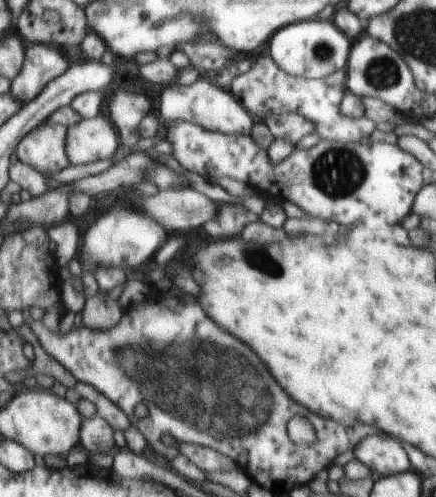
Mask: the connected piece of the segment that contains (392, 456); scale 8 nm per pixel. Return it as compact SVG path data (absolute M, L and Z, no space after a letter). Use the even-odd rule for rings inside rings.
M374 435L370 441L362 439L354 449L354 458L368 467L375 478L405 473L410 467L400 443L384 435Z

